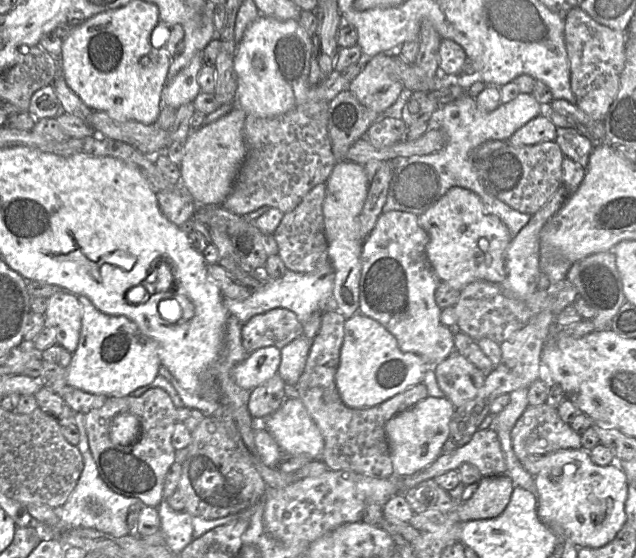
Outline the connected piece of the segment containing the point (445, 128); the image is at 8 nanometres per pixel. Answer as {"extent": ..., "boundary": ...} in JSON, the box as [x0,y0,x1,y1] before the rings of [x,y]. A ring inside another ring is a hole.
{"extent":[382,93,541,236],"boundary":[[[467,93],[439,106],[428,121],[428,130],[441,130],[444,133],[446,138],[444,147],[428,155],[388,160],[394,166],[394,173],[382,213],[396,210],[420,216],[450,188],[456,186],[476,194],[486,210],[497,216],[506,225],[511,235],[515,236],[529,222],[531,215],[513,209],[484,189],[474,168],[471,152],[489,140],[507,141],[519,128],[537,117],[540,114],[540,108],[541,104],[527,93],[519,93],[512,101],[501,103],[495,110],[487,113],[481,111],[477,107],[475,98]]]}

